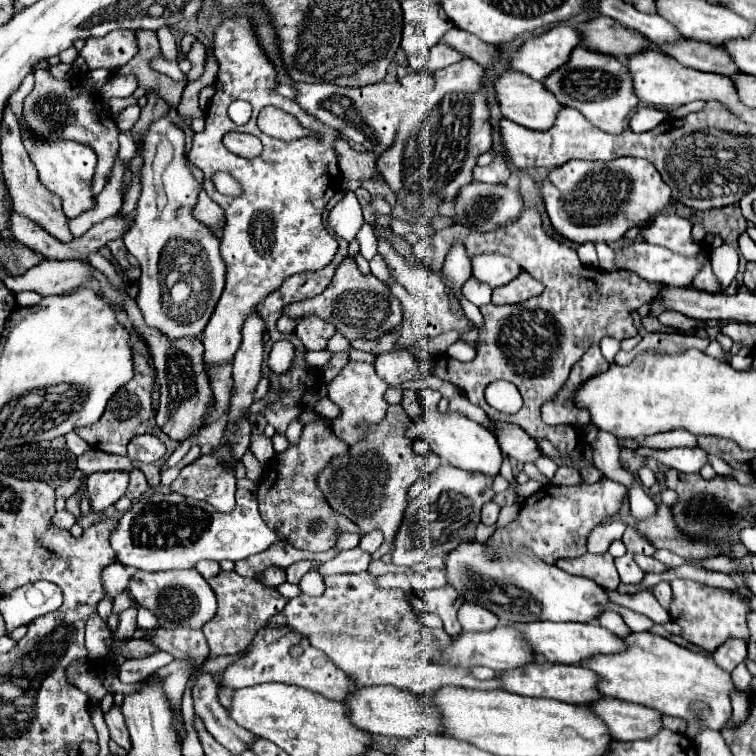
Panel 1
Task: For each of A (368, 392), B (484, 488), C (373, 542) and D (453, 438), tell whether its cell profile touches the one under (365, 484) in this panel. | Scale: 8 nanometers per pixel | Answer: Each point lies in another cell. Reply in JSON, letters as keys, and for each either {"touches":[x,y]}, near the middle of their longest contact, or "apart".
{"A":{"touches":[381,420]},"B":{"touches":[401,523]},"C":{"touches":[373,531]},"D":{"touches":[405,432]}}

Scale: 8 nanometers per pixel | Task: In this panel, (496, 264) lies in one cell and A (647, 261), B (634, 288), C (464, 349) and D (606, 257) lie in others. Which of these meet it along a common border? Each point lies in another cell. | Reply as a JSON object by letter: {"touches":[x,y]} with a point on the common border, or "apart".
{"A":"apart","B":{"touches":[500,254]},"C":"apart","D":"apart"}

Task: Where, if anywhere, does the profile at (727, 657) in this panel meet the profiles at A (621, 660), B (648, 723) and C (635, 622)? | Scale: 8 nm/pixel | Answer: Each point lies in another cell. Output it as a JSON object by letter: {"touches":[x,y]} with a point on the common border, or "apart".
{"A":{"touches":[718,665]},"B":"apart","C":"apart"}

